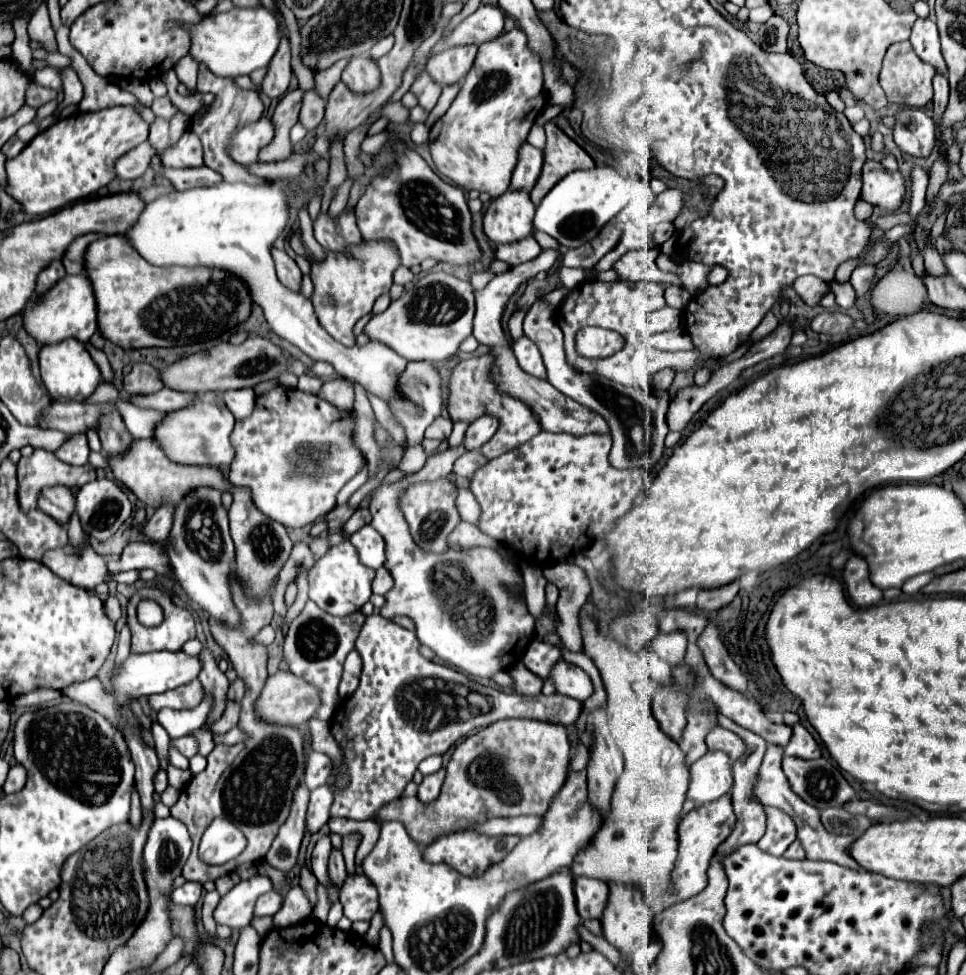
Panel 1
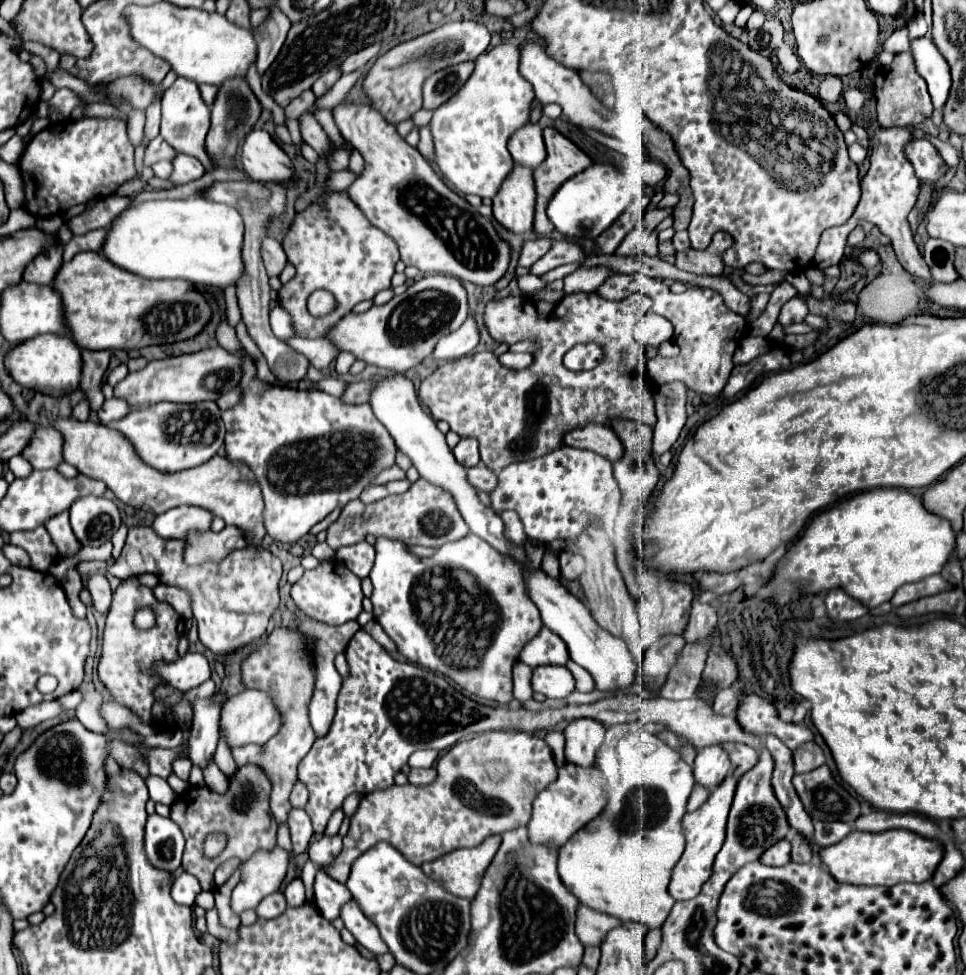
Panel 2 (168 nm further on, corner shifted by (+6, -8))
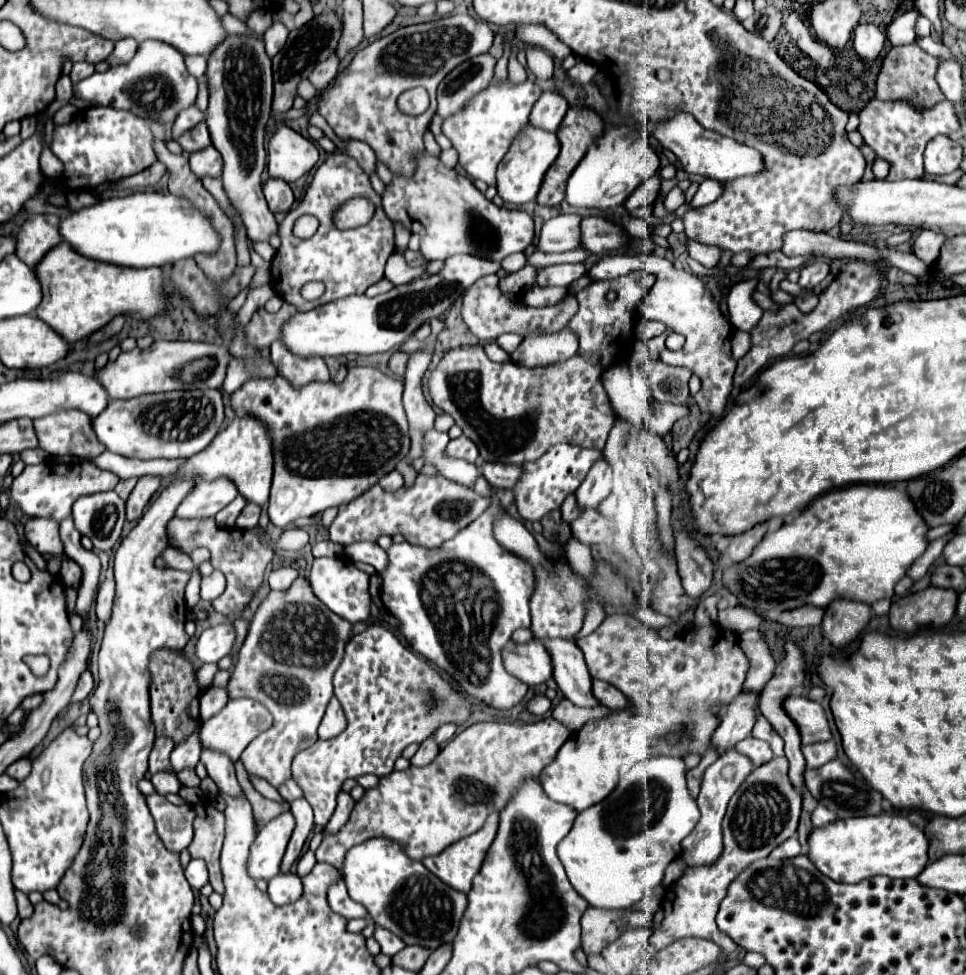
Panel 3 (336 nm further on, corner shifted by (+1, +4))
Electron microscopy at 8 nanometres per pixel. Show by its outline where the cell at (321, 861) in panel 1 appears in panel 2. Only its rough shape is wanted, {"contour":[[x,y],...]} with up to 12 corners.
{"contour":[[323,870],[315,878],[315,904],[323,918],[339,918],[351,900],[345,884]]}

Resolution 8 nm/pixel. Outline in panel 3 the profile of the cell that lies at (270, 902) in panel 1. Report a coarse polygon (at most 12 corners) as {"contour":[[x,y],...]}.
{"contour":[[278,874],[268,882],[274,904],[290,904],[302,894],[296,874]]}

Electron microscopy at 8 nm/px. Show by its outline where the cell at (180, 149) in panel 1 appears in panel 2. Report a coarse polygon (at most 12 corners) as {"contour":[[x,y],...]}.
{"contour":[[185,154],[173,160],[171,180],[187,184],[205,174],[203,164]]}

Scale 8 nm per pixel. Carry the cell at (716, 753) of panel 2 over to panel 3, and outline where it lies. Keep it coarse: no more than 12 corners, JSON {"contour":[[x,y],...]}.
{"contour":[[736,696],[710,738],[726,752],[750,736],[758,696]]}

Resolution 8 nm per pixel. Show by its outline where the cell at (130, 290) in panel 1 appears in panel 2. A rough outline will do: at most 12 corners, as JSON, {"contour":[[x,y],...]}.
{"contour":[[99,252],[63,262],[73,342],[139,350],[197,336],[211,302]]}

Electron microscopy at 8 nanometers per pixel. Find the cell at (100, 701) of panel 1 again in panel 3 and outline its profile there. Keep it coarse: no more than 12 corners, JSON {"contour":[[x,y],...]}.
{"contour":[[200,728],[178,742],[170,754],[176,772],[200,760]]}

